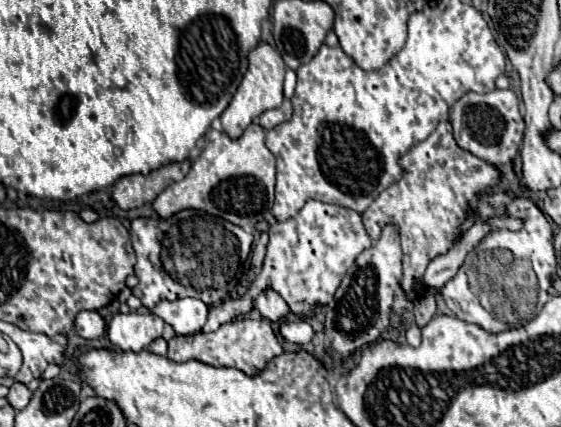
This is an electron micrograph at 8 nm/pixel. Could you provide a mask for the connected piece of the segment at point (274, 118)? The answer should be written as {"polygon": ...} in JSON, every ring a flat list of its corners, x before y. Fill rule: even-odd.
{"polygon":[[285,99,281,107,271,109,271,111,265,111,265,113,259,117,259,125,261,125,265,131,269,131,271,127,277,127,279,123,285,123,287,119,291,119,291,115,293,115,291,101]]}

